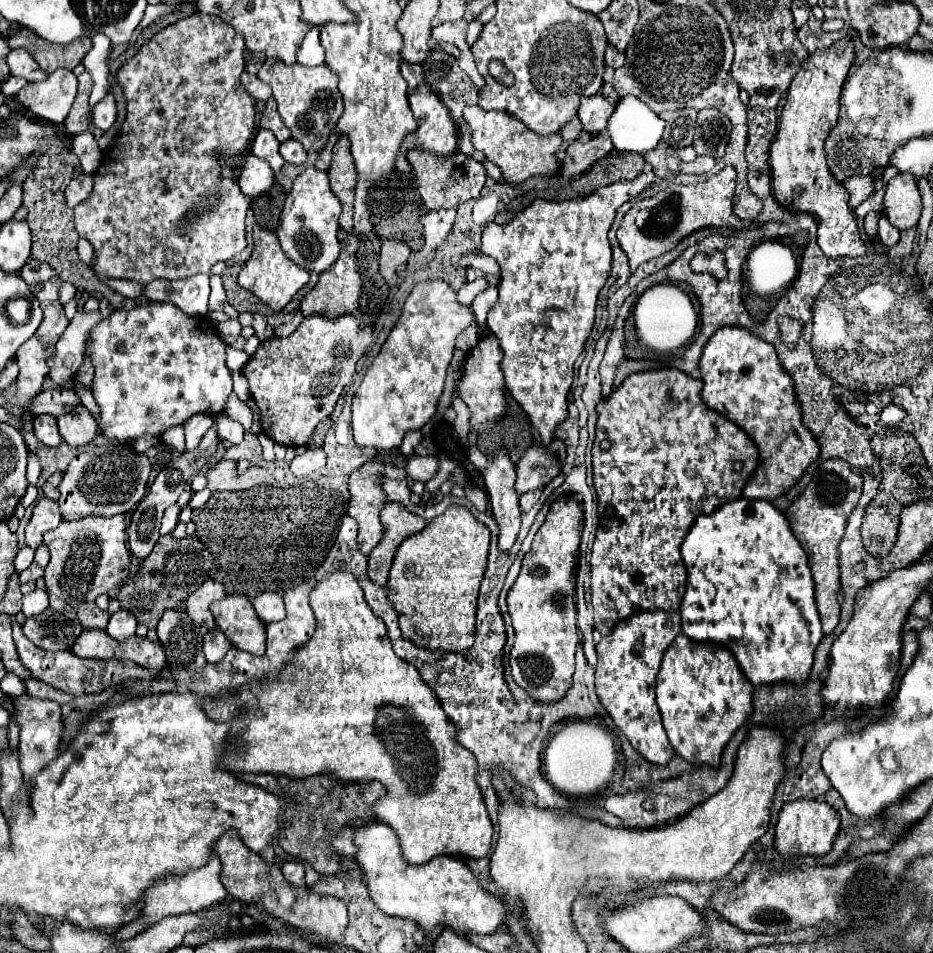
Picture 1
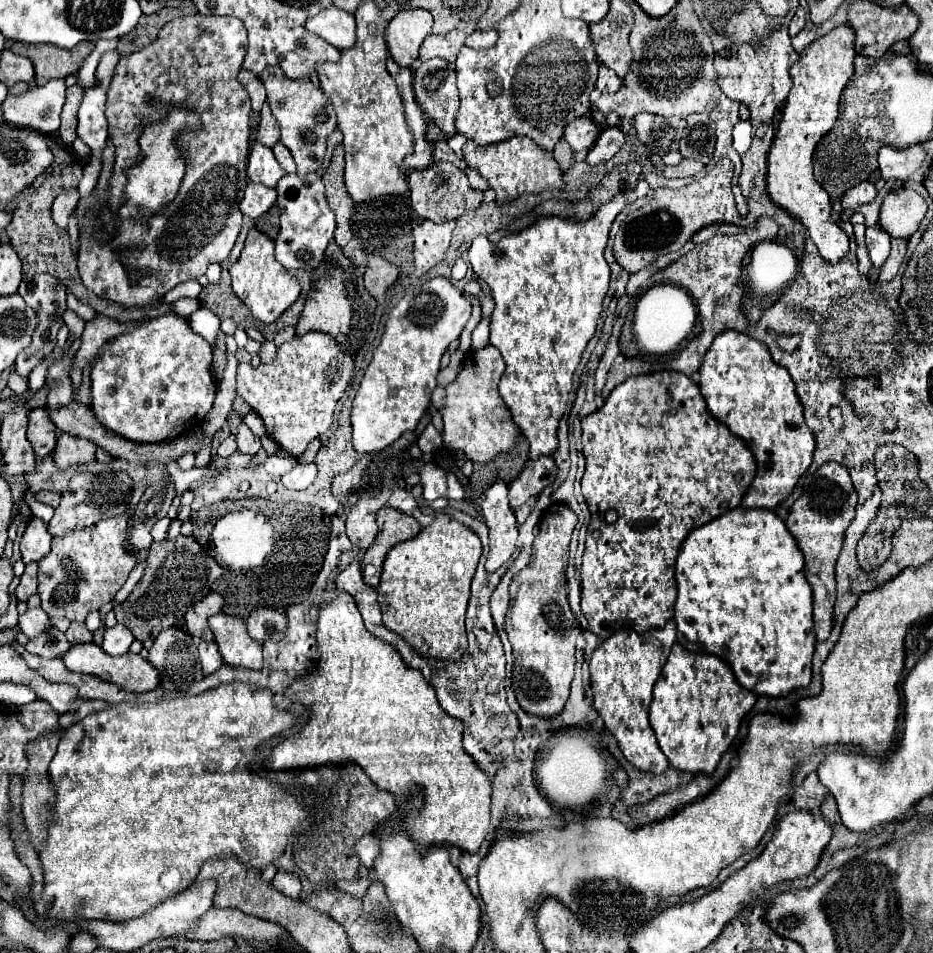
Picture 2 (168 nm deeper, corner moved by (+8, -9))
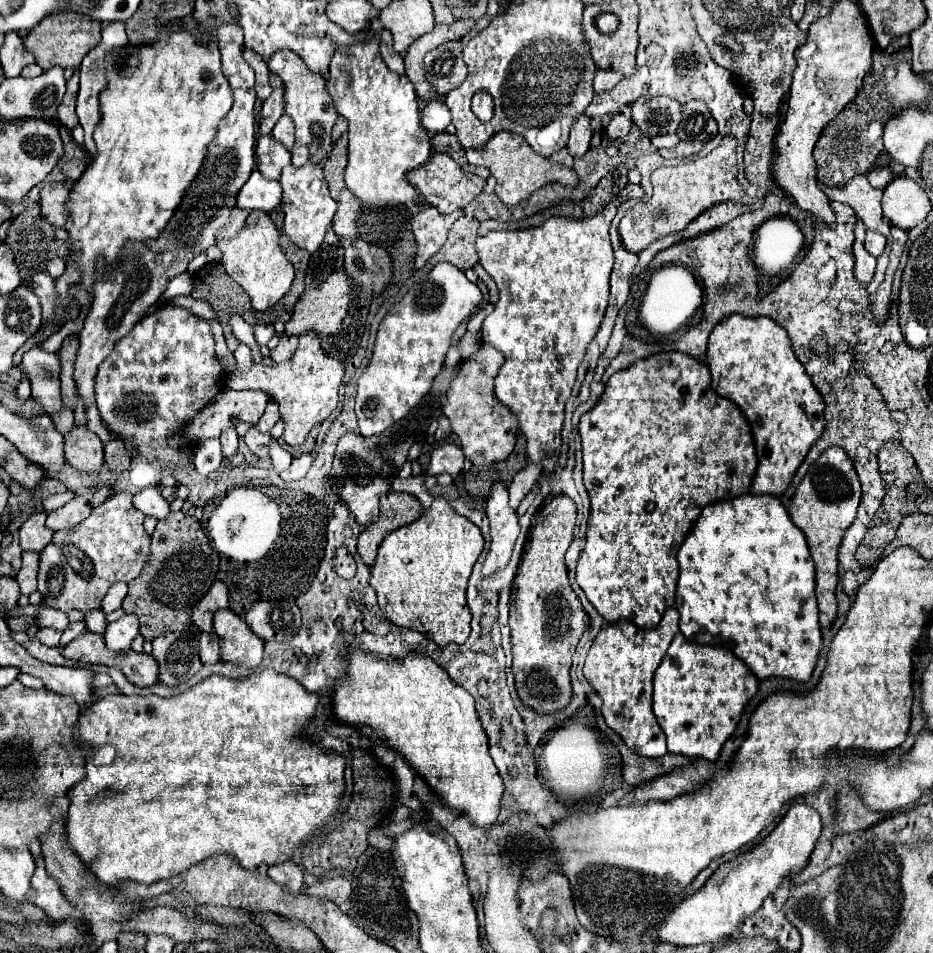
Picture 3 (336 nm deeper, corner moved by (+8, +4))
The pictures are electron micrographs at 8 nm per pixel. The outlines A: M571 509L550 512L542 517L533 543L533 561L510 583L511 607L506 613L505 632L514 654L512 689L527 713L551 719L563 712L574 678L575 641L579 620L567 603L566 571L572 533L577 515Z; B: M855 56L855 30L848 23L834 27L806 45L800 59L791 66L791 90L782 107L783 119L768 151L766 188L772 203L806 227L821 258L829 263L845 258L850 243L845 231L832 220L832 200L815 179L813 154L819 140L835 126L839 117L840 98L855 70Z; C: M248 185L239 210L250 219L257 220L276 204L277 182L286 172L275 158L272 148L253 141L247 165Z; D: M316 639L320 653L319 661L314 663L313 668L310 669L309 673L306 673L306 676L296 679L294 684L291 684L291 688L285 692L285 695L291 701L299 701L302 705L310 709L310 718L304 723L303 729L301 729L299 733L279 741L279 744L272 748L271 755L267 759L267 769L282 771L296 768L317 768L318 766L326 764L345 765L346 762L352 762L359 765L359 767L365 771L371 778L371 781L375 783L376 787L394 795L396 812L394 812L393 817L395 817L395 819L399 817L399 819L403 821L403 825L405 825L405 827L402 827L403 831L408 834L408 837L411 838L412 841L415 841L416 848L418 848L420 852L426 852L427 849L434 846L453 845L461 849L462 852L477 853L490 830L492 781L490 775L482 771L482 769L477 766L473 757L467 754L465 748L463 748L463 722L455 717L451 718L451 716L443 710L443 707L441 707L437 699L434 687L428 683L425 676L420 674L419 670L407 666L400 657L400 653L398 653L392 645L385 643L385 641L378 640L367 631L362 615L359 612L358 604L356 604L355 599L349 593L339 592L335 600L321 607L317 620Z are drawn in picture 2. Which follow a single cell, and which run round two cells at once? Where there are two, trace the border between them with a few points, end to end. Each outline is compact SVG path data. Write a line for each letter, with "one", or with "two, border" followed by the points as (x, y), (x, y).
A: one
B: one
C: two, border (249, 181), (259, 182), (275, 188)
D: one

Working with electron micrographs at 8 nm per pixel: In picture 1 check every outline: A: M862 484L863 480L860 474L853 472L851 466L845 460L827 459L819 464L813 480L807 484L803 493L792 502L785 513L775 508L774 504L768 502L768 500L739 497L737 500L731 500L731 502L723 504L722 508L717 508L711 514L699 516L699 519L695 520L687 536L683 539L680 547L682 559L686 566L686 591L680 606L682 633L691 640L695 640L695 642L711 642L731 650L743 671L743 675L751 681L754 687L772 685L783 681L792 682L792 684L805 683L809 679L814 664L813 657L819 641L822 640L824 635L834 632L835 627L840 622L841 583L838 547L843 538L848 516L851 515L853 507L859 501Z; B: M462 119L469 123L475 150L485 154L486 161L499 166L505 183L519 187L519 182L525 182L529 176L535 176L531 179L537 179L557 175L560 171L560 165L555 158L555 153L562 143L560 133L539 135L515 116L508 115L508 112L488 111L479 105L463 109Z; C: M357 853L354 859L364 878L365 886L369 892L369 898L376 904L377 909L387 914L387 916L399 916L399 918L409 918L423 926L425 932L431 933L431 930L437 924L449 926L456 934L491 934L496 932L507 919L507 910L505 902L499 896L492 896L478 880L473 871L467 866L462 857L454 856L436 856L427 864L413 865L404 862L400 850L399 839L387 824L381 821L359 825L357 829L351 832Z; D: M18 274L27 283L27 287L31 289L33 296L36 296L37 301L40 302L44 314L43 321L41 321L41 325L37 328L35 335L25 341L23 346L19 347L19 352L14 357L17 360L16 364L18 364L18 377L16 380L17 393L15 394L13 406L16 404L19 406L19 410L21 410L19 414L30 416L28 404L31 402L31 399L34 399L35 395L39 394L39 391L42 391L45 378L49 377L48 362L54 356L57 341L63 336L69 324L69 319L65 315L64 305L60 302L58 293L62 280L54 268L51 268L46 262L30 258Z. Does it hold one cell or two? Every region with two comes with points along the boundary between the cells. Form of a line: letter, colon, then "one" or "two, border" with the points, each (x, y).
A: two, border (784, 513), (790, 530), (807, 556), (823, 635)
B: one
C: one
D: one

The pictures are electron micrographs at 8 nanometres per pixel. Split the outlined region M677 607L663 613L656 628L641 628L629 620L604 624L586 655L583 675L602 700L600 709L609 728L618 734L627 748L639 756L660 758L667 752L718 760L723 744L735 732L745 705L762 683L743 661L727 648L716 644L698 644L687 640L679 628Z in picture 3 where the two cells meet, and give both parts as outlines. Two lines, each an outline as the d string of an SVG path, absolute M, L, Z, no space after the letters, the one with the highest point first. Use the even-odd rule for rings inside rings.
M672 607L663 613L662 620L656 628L641 628L625 619L604 624L586 655L585 666L582 669L583 675L588 680L588 684L601 697L603 703L600 712L607 726L618 734L618 738L622 739L627 748L636 752L639 756L660 758L668 752L666 736L653 713L653 677L675 634L680 631L679 620L677 607Z
M679 631L678 634L675 634L667 653L655 671L653 685L653 713L666 736L668 752L692 759L701 757L714 762L720 757L723 744L735 732L745 705L758 692L762 683L747 668L747 665L727 648L716 644L698 644L689 641Z

